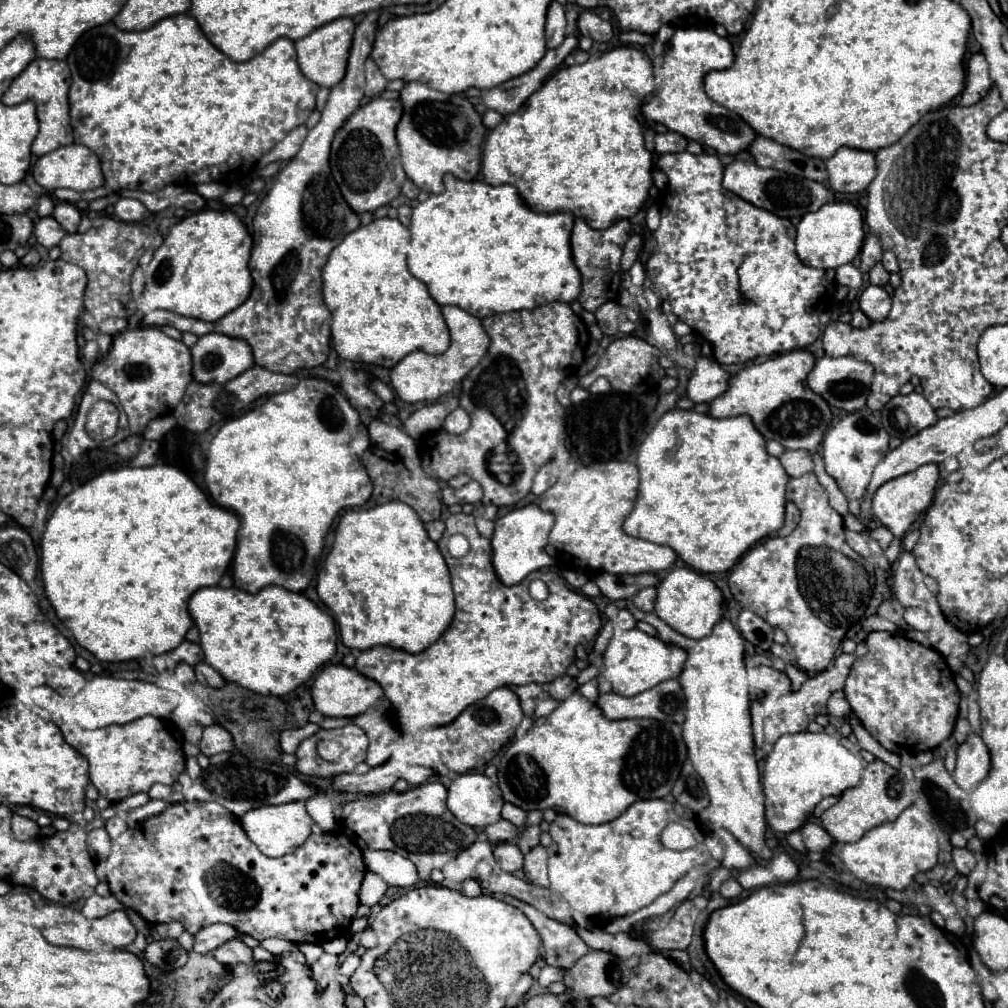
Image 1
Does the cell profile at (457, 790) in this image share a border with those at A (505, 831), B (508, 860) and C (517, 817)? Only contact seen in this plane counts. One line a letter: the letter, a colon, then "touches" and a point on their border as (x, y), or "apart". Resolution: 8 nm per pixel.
A: touches (490, 823)
B: apart
C: touches (501, 810)

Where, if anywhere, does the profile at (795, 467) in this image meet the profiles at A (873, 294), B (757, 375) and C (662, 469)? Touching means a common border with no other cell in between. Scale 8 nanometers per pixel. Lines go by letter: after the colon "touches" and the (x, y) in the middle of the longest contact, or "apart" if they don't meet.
A: apart
B: touches (798, 448)
C: touches (782, 466)

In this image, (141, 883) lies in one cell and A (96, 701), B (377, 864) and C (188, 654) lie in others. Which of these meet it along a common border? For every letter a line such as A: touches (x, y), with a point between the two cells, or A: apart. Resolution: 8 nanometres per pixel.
A: apart
B: touches (364, 860)
C: apart

